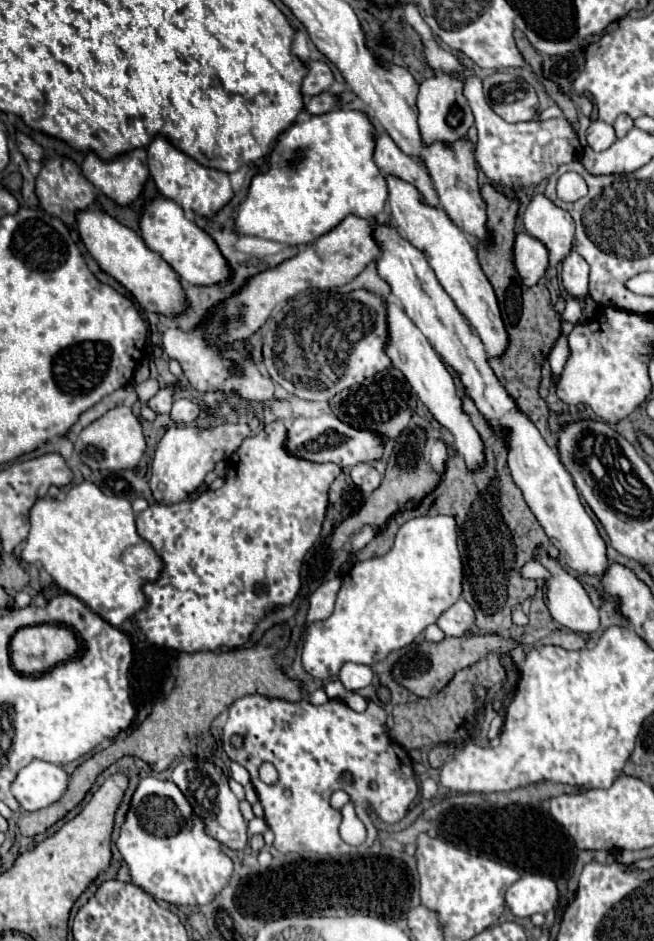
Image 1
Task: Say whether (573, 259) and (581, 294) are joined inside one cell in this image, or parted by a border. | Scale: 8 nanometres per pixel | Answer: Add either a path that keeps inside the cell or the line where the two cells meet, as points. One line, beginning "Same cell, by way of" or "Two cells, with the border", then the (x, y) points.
Same cell, by way of (583, 276)

